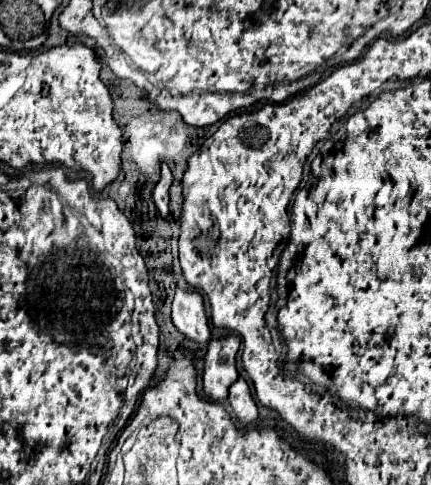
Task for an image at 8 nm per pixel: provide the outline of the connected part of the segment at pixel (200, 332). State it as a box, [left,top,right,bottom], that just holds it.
[171,288,211,344]

